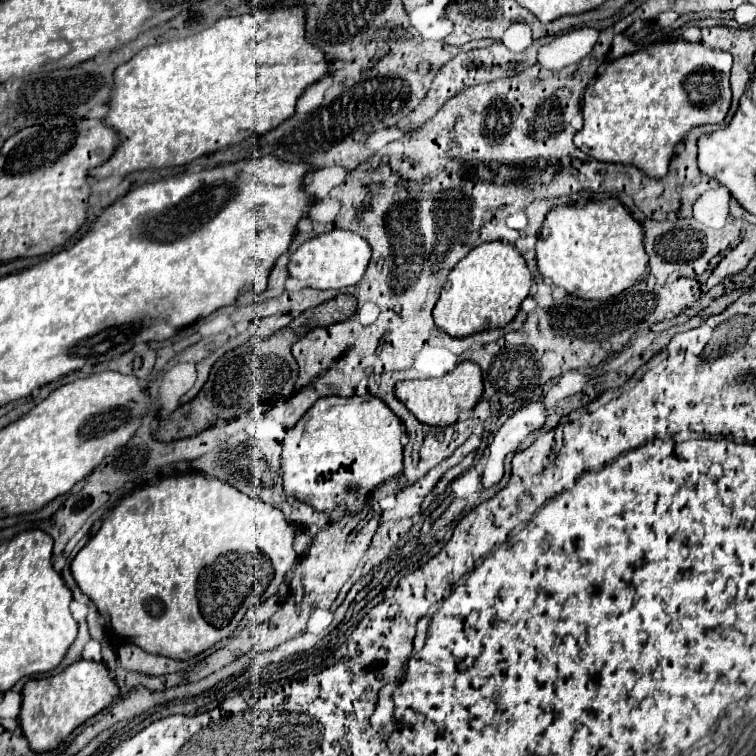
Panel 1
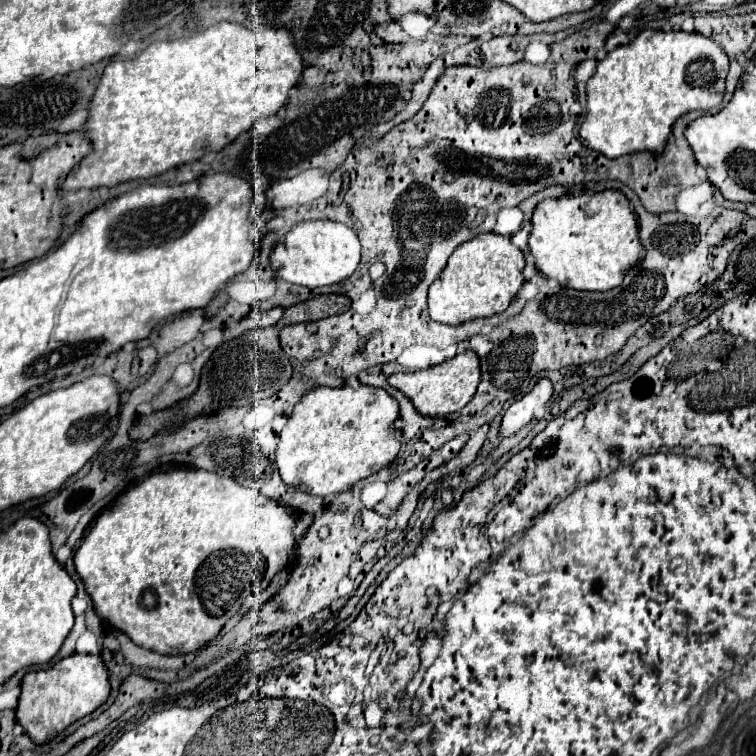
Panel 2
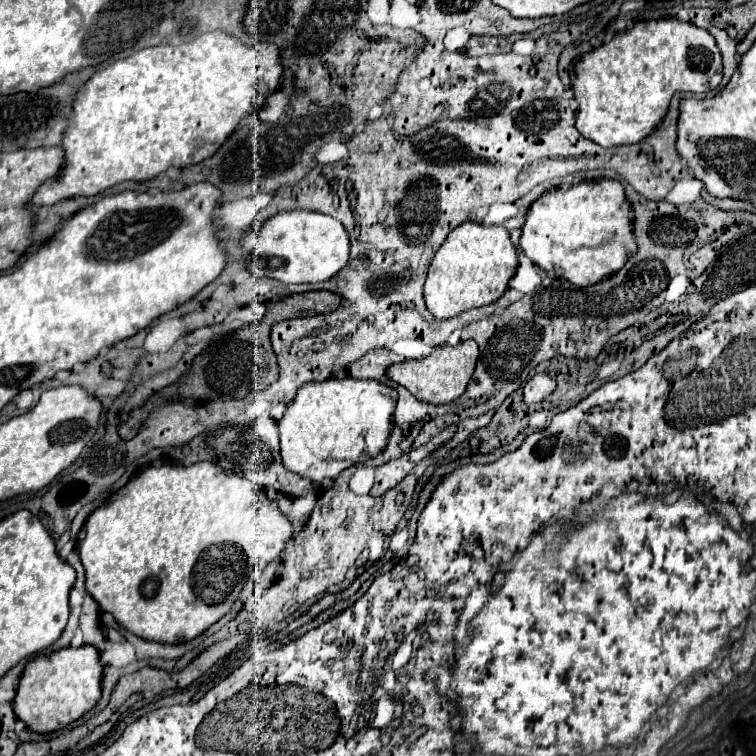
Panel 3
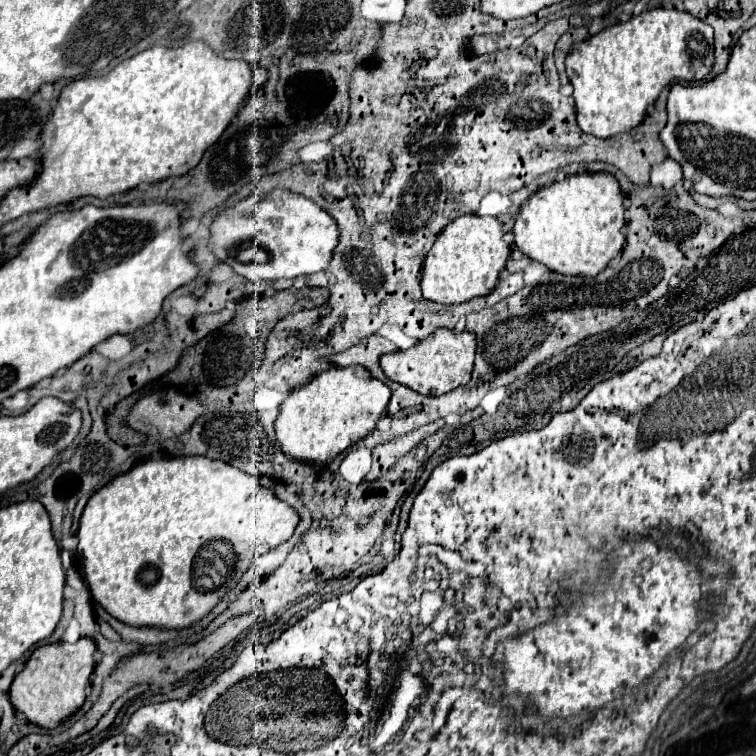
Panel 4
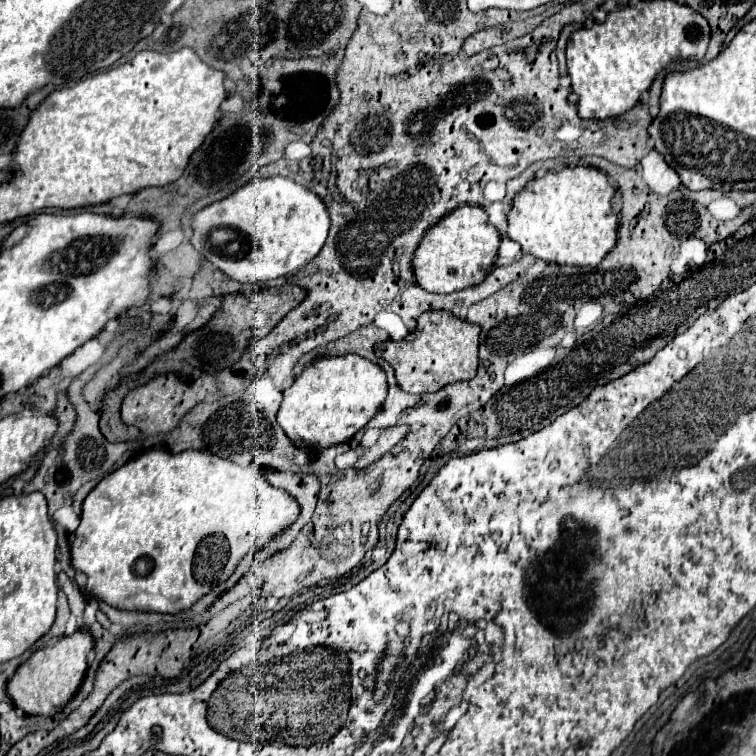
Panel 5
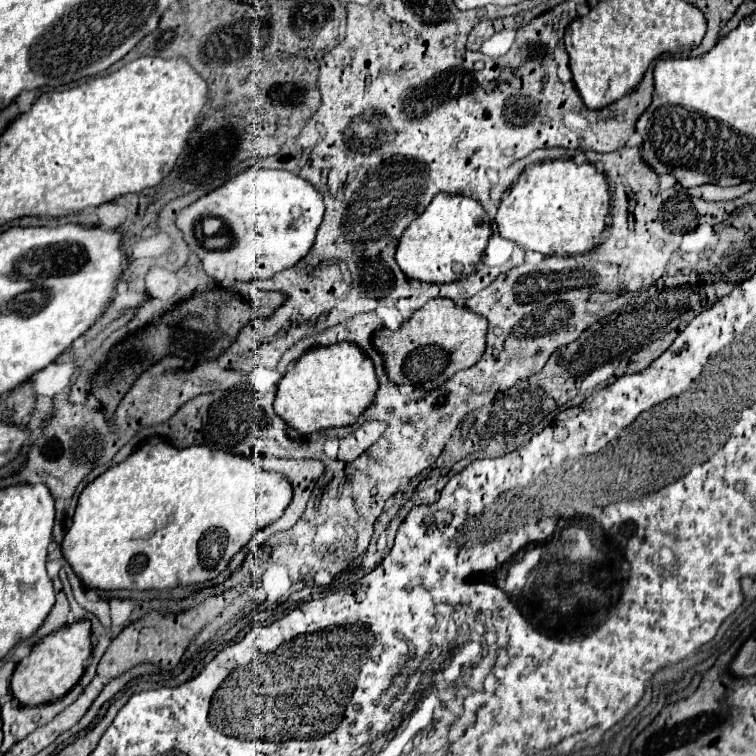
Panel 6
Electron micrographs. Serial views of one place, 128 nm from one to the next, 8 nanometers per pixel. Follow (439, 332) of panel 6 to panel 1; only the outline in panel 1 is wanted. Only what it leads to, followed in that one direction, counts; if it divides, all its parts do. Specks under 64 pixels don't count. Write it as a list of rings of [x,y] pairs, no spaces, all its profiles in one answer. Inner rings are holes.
[[[462,362],[452,372],[440,378],[424,378],[424,380],[402,380],[394,386],[396,398],[424,424],[430,426],[446,426],[458,420],[462,410],[474,408],[474,404],[482,398],[482,372],[474,362]]]

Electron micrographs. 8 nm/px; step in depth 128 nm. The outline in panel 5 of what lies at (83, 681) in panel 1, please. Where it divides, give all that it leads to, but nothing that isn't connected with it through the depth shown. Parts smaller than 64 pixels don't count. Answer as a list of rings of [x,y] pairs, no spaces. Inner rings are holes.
[[[78,630],[70,636],[62,636],[60,640],[56,640],[54,644],[36,650],[12,676],[12,680],[8,682],[8,696],[12,698],[12,702],[22,708],[26,714],[36,716],[36,714],[44,714],[44,716],[52,716],[56,710],[60,710],[66,702],[72,700],[72,696],[78,692],[86,668],[88,668],[88,654],[94,648],[92,636],[88,630]]]

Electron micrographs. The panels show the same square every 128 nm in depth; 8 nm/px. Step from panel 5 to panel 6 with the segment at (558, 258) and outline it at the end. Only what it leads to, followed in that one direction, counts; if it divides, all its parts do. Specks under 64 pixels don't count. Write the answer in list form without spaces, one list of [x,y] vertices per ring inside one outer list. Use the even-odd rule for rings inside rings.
[[[558,158],[528,166],[502,196],[494,222],[502,238],[520,244],[524,250],[542,252],[546,256],[562,256],[562,254],[576,256],[586,254],[596,246],[594,236],[602,234],[602,230],[606,228],[608,210],[610,210],[610,194],[604,174],[598,172],[596,166],[590,162],[578,164],[570,158]]]

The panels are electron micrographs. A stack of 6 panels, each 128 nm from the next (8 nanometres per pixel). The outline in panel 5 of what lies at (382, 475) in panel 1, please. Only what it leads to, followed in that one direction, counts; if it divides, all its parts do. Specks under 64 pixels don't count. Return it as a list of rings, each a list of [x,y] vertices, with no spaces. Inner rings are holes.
[[[322,356],[284,390],[284,400],[278,410],[278,424],[290,436],[294,446],[318,450],[350,440],[364,428],[374,412],[382,406],[388,392],[386,374],[378,364],[362,356]]]

